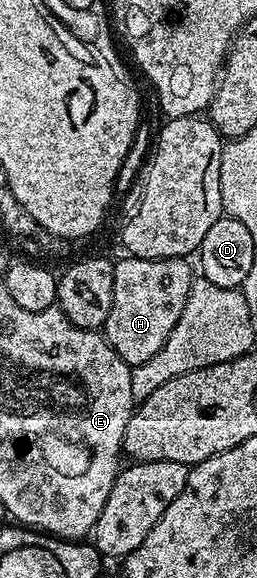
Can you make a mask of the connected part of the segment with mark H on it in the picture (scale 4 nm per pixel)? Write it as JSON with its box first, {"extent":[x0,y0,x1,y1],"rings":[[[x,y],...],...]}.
{"extent":[103,257,195,368],"rings":[[[124,257],[113,262],[113,299],[111,312],[107,312],[103,333],[114,352],[132,368],[151,360],[151,356],[155,356],[155,352],[163,348],[167,336],[171,336],[171,328],[175,328],[183,312],[185,297],[189,295],[195,281],[195,270],[194,267],[192,270],[188,266],[185,258]]]}

